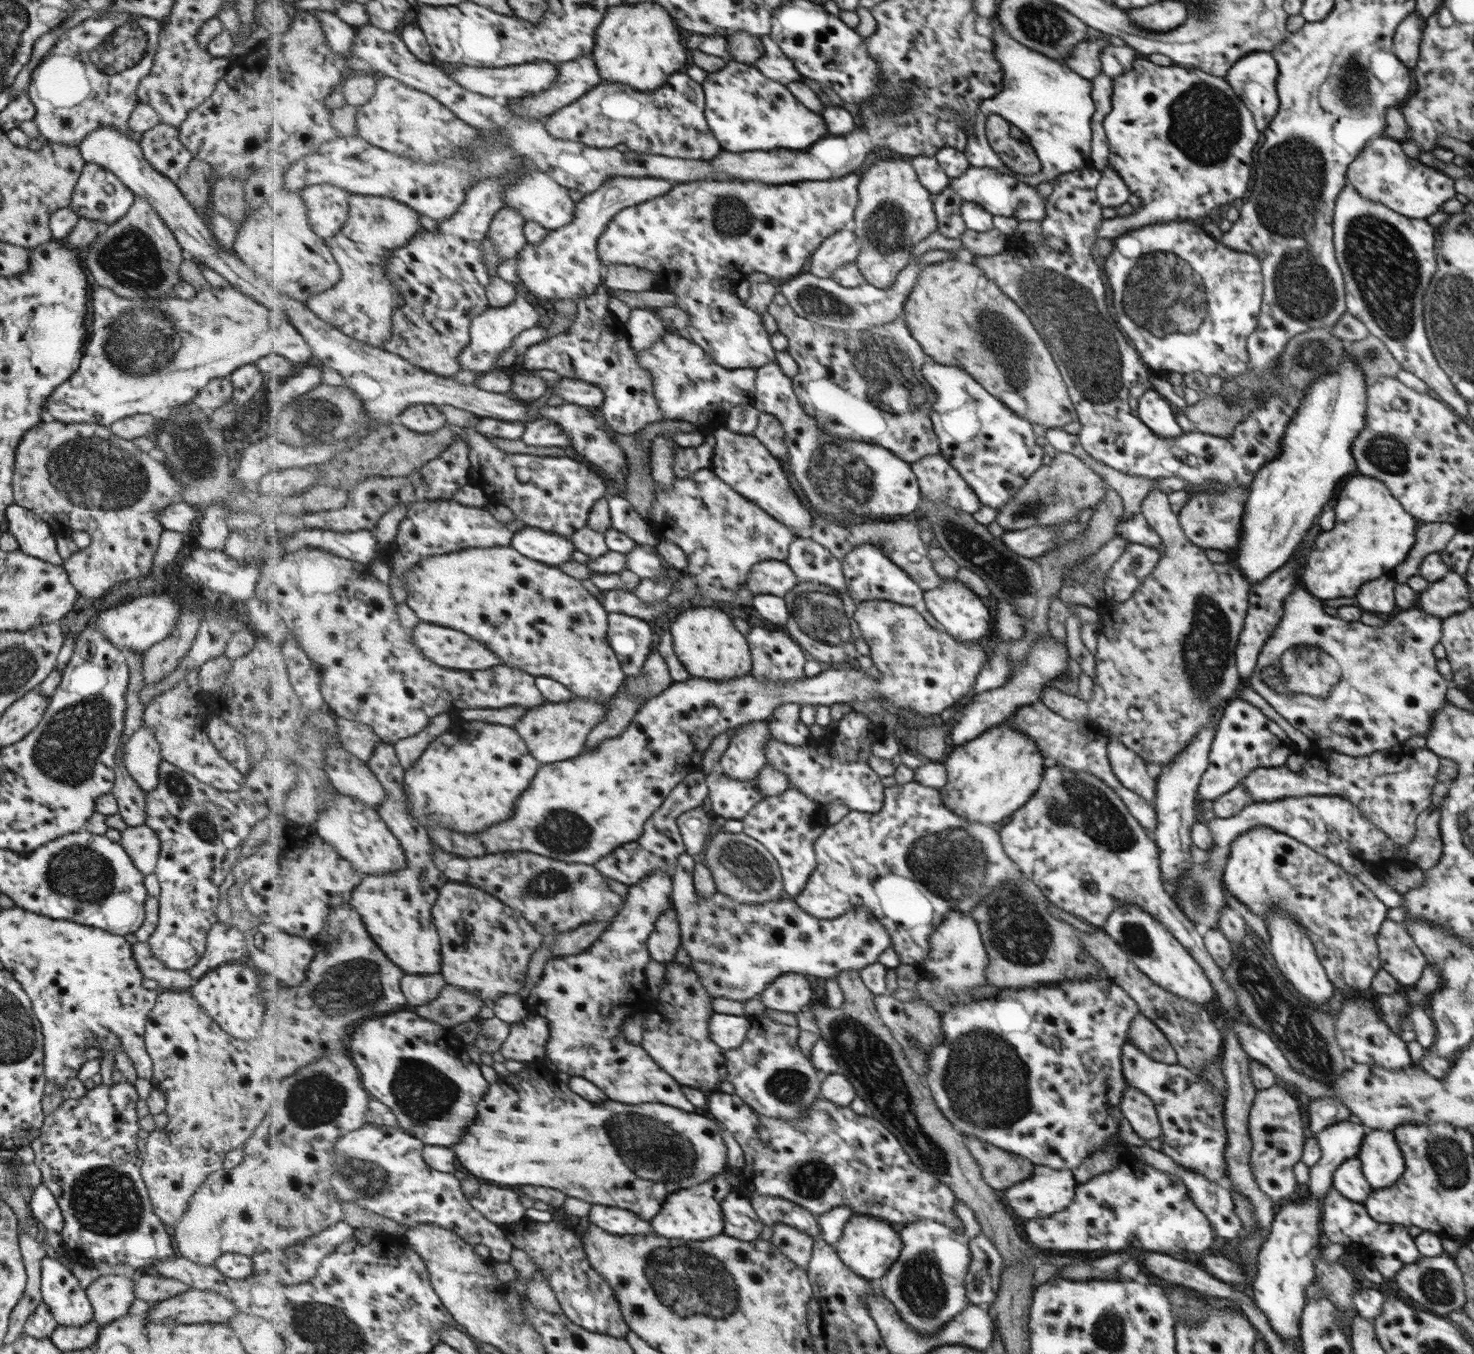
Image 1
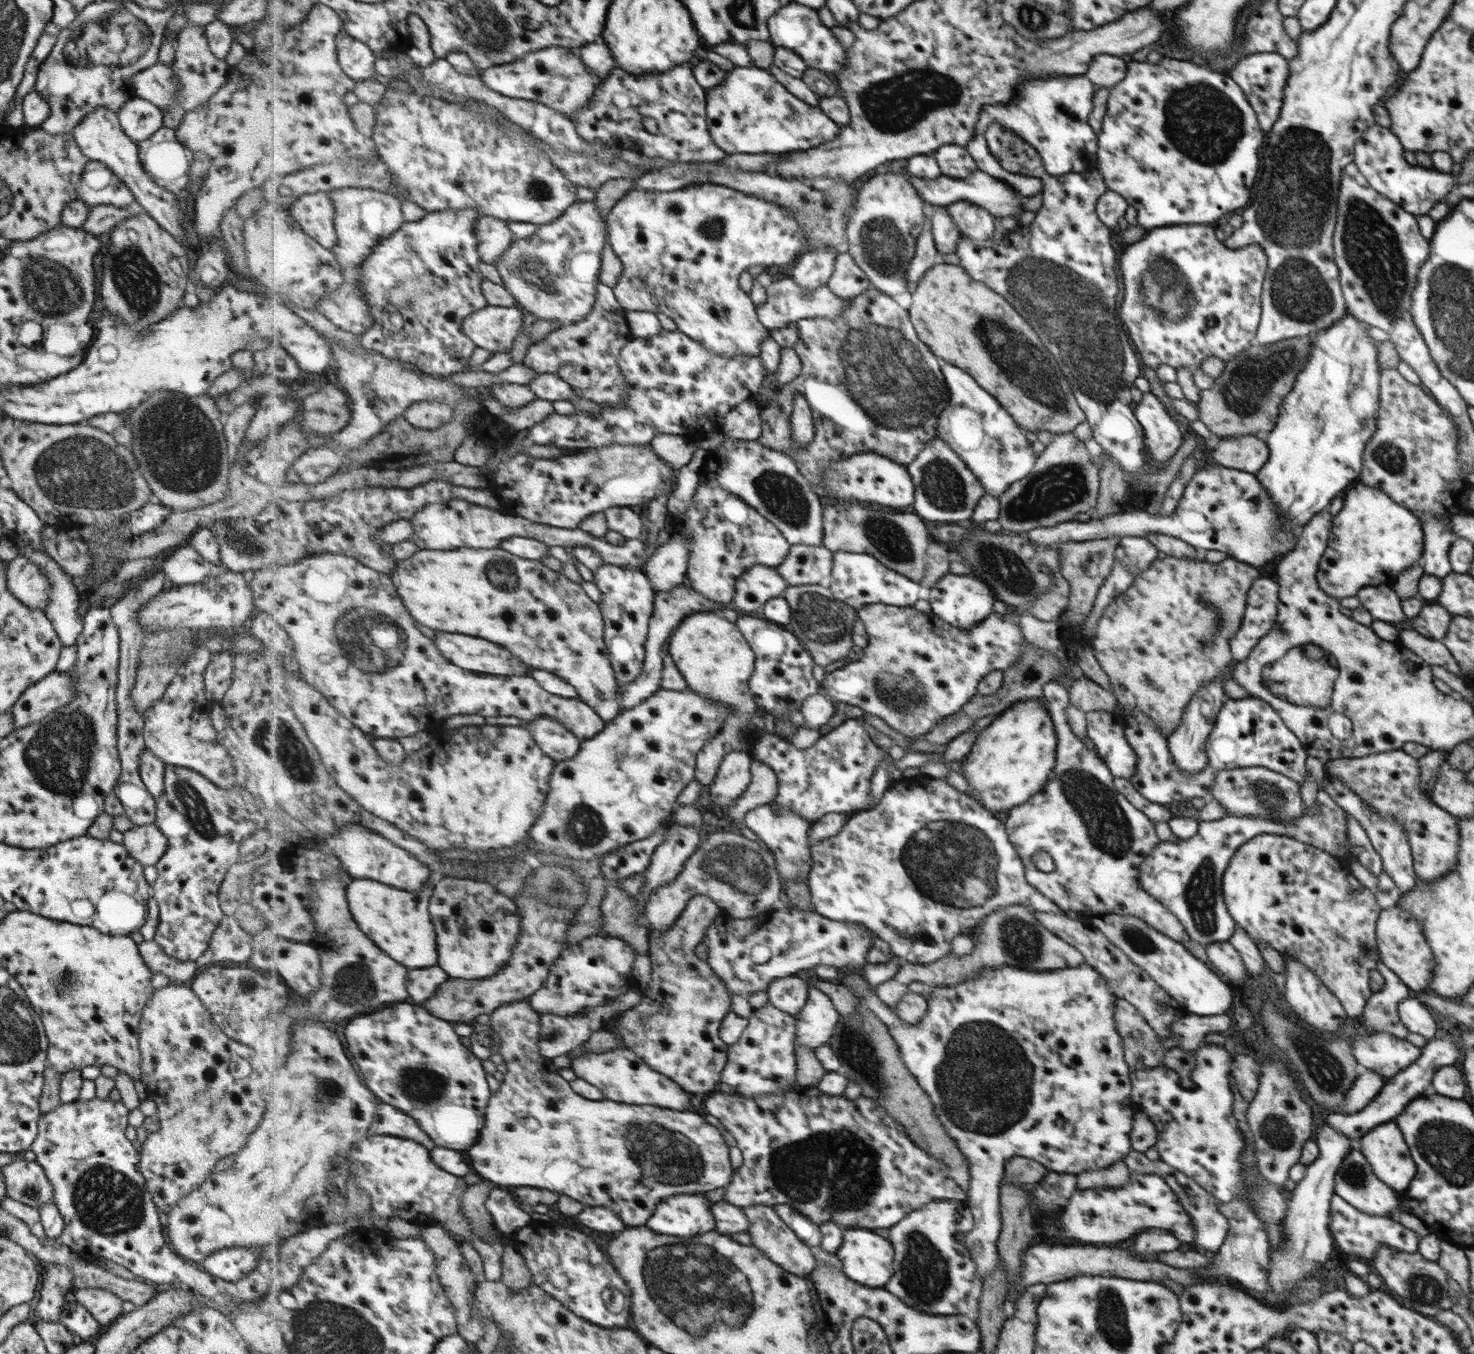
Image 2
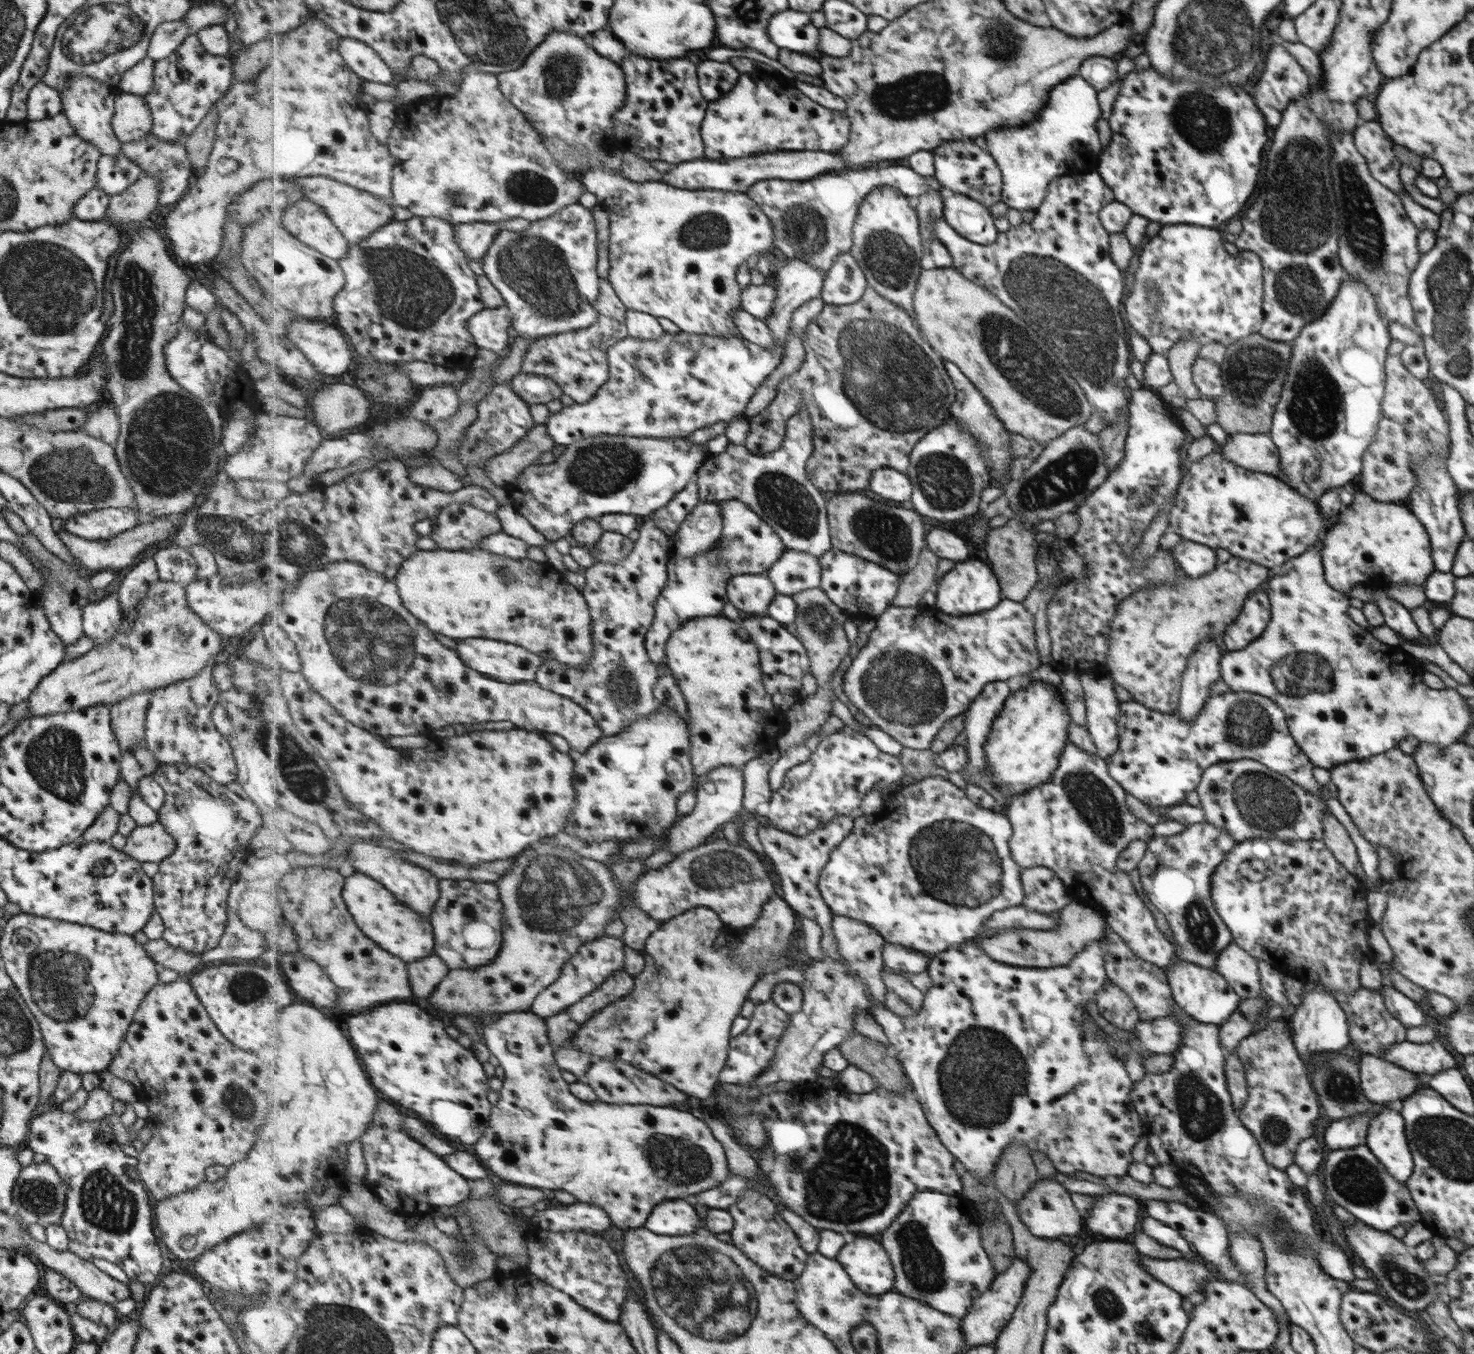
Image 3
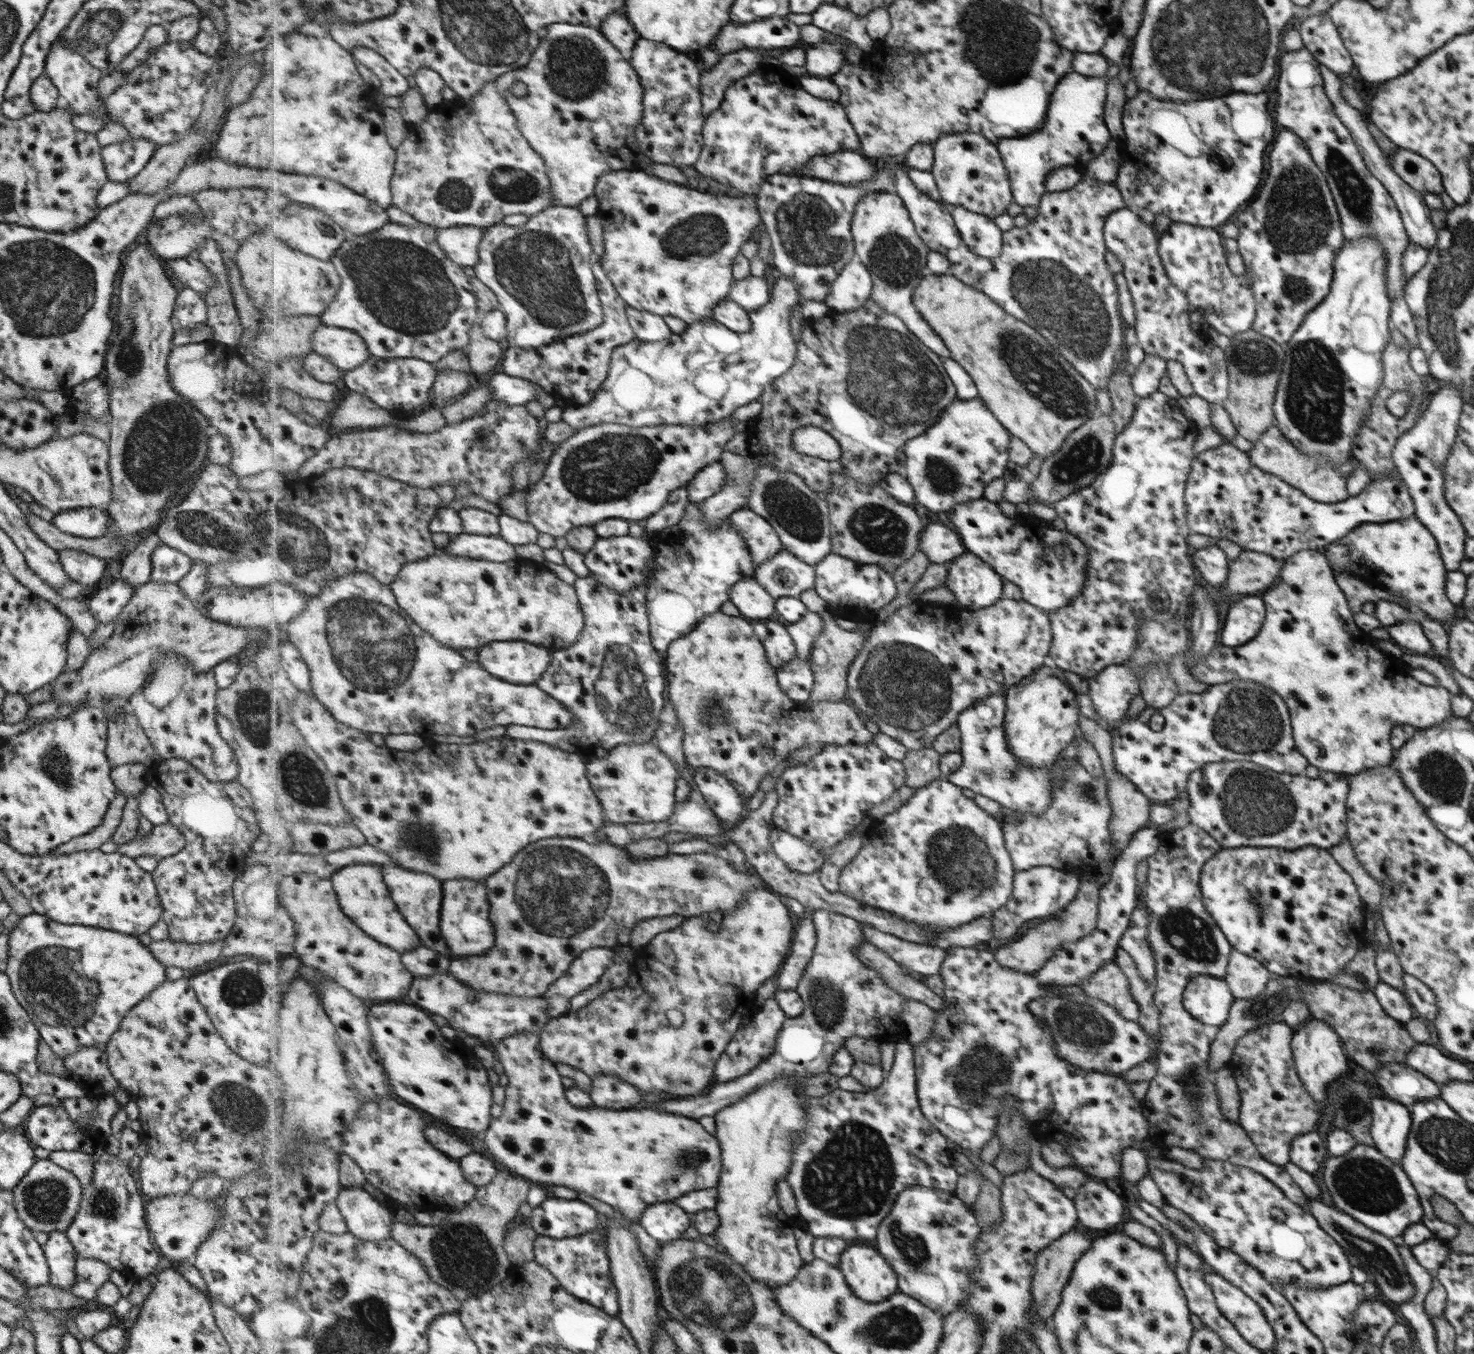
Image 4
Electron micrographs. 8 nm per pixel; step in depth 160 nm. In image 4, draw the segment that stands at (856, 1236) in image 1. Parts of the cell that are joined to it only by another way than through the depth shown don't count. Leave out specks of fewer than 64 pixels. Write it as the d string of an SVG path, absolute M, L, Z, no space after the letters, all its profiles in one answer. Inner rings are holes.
M849 1245L842 1254L839 1267L861 1300L881 1302L900 1290L896 1270L877 1248Z

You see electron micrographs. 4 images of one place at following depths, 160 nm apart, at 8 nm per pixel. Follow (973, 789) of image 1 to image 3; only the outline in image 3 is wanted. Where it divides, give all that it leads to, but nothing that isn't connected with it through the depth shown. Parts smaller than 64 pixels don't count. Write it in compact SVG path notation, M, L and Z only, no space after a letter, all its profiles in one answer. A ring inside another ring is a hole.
M1030 679L1028 687L1011 691L1004 703L1003 710L999 712L992 723L987 742L984 743L985 760L988 764L986 772L991 778L991 783L995 784L995 788L1002 793L1003 797L1013 798L1023 795L1051 778L1059 766L1059 756L1063 754L1065 740L1067 740L1069 717L1068 710L1065 710L1059 694L1046 682Z

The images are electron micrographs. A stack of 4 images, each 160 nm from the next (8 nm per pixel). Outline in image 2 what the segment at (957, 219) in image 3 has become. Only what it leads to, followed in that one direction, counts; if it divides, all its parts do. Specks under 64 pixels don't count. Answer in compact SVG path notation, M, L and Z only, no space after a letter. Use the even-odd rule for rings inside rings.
M957 201L946 206L952 223L961 236L973 242L989 240L993 234L993 218L980 206L967 201Z

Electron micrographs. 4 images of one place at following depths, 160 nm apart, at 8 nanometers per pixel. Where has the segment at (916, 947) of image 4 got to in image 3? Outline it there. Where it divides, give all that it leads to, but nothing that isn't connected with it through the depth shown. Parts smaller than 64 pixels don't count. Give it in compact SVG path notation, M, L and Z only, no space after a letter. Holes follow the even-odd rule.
M888 942L884 946L885 969L896 973L927 972L932 958L925 953L919 954L915 949Z

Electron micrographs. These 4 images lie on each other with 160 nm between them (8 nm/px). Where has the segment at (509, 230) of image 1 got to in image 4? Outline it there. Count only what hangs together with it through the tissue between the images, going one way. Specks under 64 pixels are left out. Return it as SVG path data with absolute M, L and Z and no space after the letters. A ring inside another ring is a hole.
M460 226L439 230L440 247L459 266L474 267L480 262L480 244L486 227Z

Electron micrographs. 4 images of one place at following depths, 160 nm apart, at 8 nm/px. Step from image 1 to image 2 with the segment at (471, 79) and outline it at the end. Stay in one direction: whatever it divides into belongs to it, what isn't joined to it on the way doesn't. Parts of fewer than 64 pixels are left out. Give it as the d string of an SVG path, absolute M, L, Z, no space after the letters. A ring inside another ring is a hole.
M545 48L527 54L513 63L489 68L482 72L480 79L491 90L500 92L503 96L549 106L572 121L577 111L589 107L604 80L585 66L578 50L571 48Z

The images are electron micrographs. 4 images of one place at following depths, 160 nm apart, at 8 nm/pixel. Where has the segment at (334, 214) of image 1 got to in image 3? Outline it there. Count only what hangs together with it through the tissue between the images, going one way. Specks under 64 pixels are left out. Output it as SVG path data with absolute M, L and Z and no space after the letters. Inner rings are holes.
M303 198L288 206L281 219L289 232L325 256L339 260L348 254L351 244L344 233L328 212L310 199Z

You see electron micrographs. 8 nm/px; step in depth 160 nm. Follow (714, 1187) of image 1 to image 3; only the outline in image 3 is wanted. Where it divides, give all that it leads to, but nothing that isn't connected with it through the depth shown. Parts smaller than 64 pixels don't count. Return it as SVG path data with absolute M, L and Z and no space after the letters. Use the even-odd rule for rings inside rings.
M677 1199L658 1204L645 1226L665 1236L685 1236L704 1228L705 1224L701 1226L701 1218L689 1200Z

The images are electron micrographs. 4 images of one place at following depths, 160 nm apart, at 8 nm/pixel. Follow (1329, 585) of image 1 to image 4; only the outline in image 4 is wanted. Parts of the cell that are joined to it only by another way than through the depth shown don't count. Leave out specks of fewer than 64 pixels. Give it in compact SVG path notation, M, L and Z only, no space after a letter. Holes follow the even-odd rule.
M1415 516L1385 523L1361 523L1341 539L1336 539L1325 546L1324 555L1334 575L1335 572L1349 574L1371 587L1385 590L1391 595L1402 598L1408 606L1413 606L1415 612L1422 612L1434 621L1455 618L1453 612L1457 612L1457 608L1447 600L1443 590L1447 569L1444 567L1443 558L1440 557L1439 546L1435 537L1419 520L1416 520Z

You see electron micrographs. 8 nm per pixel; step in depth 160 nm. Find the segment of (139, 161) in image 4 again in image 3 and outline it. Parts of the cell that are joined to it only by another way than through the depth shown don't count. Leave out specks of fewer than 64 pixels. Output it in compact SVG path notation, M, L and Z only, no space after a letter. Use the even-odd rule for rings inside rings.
M124 154L99 155L96 162L95 185L106 195L116 195L131 186L142 175L138 164Z

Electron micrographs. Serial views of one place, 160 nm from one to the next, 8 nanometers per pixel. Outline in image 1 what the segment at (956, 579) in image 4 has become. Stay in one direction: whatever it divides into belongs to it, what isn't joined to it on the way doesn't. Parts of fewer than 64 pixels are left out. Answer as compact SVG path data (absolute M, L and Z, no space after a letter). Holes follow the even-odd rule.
M955 579L944 580L940 587L927 591L924 597L926 609L943 626L943 630L961 642L979 642L989 630L989 611L972 590Z

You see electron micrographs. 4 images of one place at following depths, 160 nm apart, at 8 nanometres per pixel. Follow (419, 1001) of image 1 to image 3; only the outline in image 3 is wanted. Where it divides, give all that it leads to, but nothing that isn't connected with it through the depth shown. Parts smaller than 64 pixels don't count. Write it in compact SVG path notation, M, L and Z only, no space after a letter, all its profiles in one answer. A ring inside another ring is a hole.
M437 953L408 963L414 998L429 998L449 974L450 966Z

